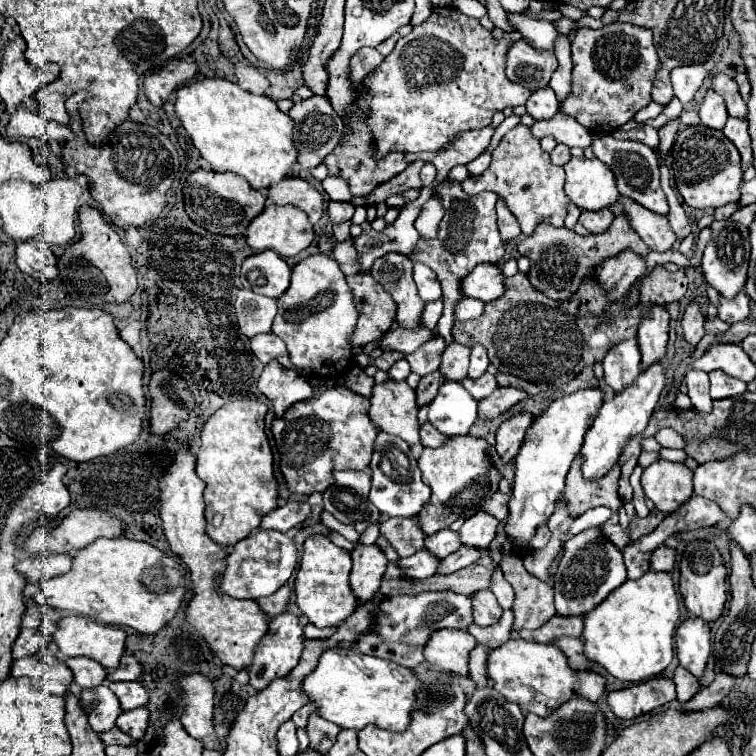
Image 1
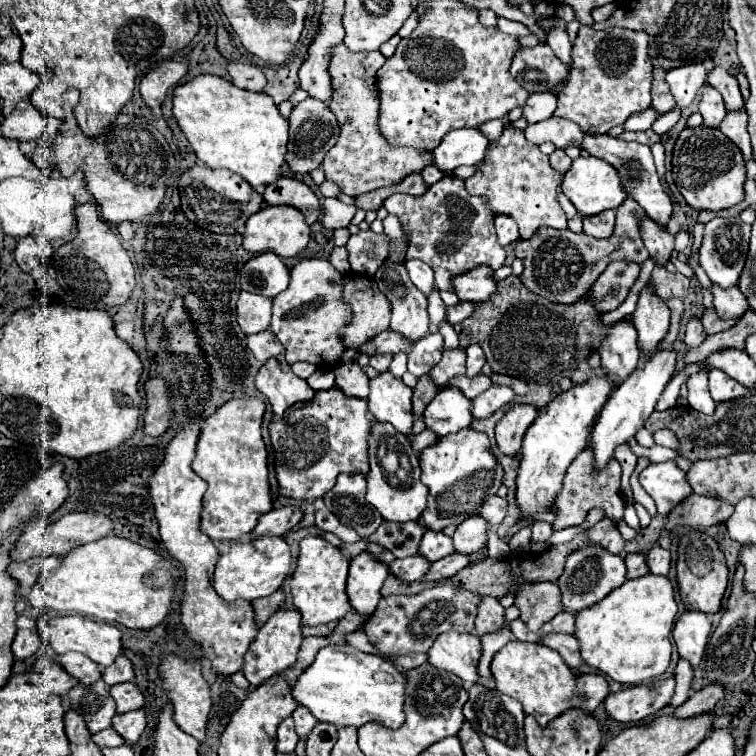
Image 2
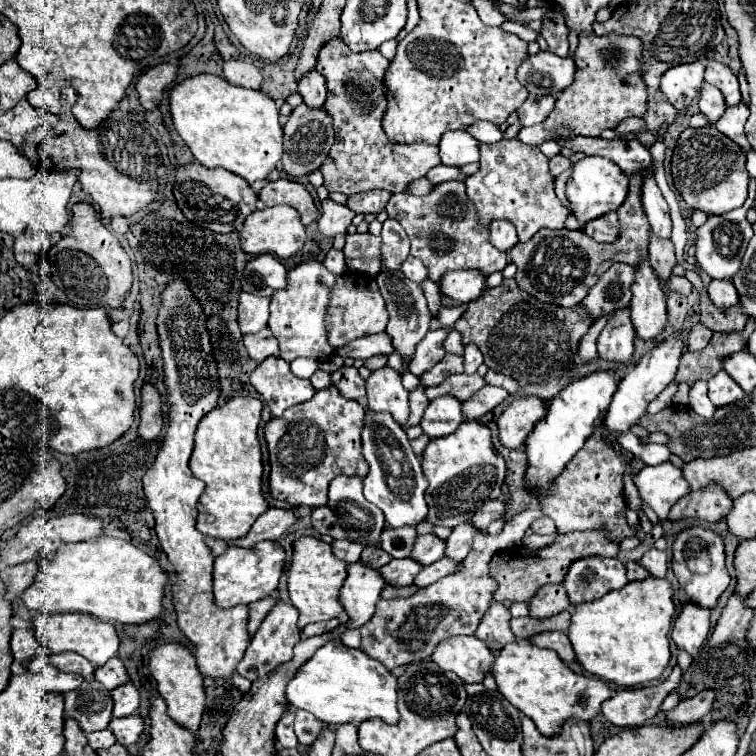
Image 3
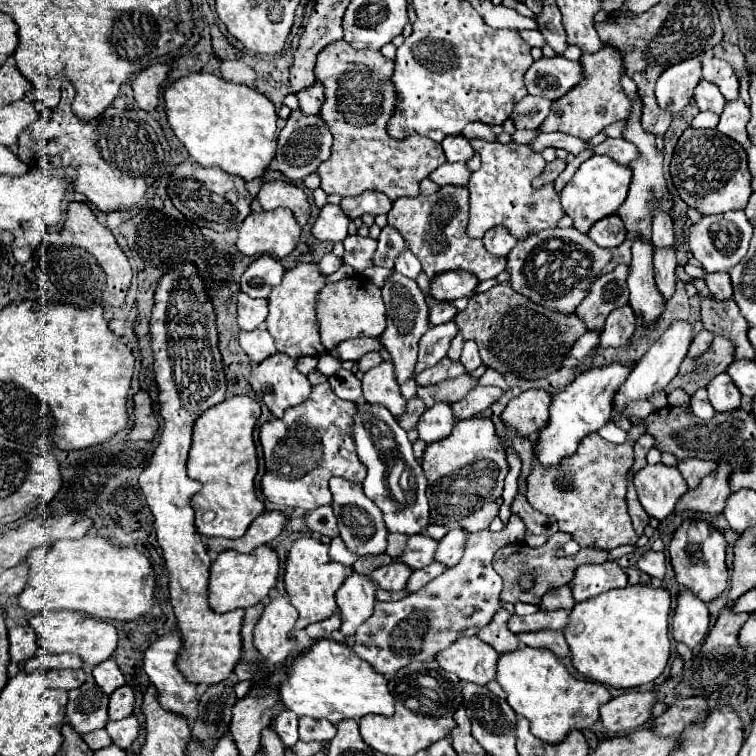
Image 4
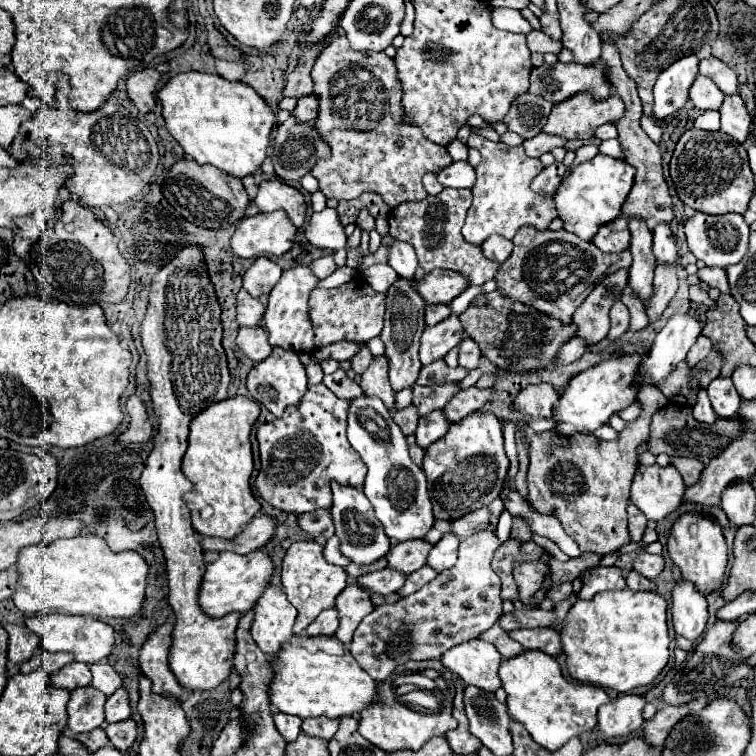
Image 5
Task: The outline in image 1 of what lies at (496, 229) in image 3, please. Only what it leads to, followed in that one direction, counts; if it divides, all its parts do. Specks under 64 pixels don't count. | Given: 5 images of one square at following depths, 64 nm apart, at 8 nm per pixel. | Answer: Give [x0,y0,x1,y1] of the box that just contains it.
[496,200,520,242]

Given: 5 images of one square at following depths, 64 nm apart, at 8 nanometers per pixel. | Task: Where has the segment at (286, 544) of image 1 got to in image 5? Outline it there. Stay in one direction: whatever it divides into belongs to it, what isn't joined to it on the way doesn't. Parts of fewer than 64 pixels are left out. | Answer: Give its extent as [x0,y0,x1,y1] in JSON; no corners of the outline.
[198,552,274,618]

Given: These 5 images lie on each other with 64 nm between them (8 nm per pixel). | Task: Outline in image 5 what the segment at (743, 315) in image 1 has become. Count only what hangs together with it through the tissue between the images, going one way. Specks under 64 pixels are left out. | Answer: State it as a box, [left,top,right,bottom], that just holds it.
[698,266,730,294]

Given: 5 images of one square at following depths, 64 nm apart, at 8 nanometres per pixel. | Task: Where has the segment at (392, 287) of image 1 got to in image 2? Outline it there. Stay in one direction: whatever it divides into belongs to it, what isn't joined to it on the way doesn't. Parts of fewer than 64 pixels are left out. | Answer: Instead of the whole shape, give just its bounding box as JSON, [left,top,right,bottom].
[374,262,428,340]

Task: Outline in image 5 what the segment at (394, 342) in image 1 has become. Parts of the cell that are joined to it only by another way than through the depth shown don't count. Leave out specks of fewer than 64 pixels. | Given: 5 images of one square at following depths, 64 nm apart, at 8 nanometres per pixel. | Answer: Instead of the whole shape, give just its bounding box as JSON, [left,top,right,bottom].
[312,342,362,362]

